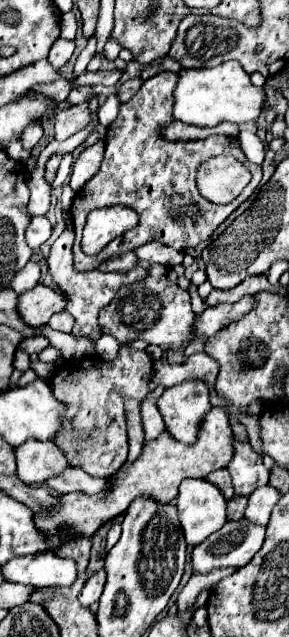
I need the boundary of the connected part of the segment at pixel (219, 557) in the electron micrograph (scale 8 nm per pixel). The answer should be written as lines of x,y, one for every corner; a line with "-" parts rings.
248,519
228,521
220,531
194,547
194,571
206,573
216,567
244,567
260,551
264,535
264,525
256,525

